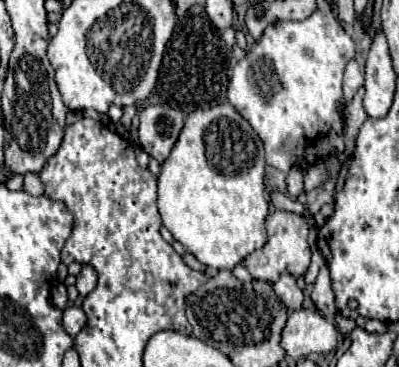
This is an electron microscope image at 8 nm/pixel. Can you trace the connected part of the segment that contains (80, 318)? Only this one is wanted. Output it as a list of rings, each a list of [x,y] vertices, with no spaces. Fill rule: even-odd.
[[[67,307],[63,311],[63,329],[71,337],[75,337],[85,327],[85,323],[87,323],[87,317],[85,317],[83,309],[79,309],[79,307]]]

